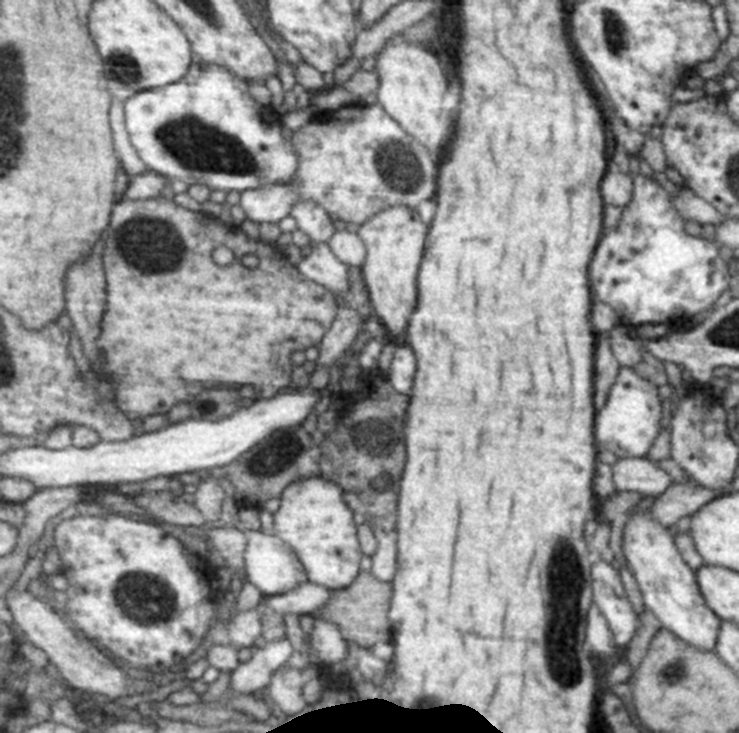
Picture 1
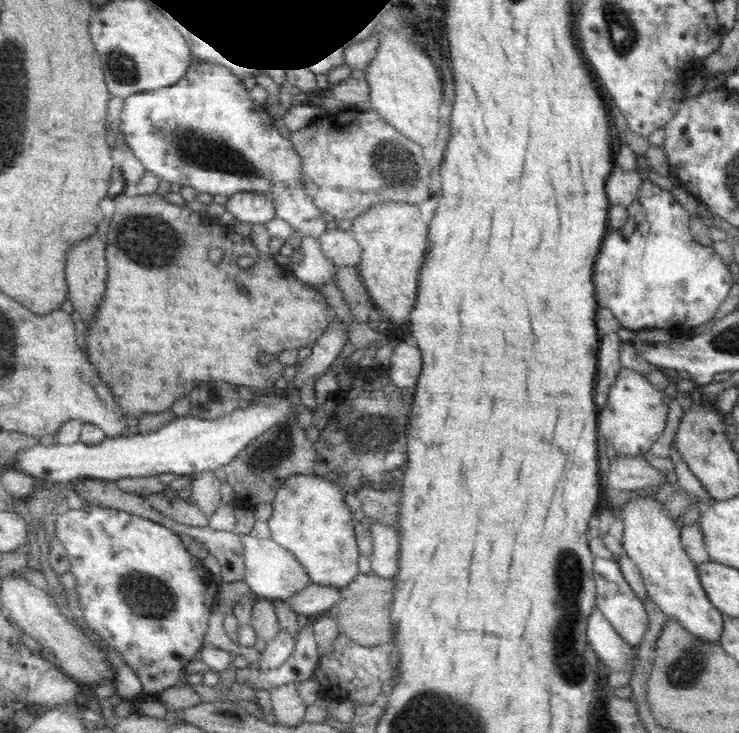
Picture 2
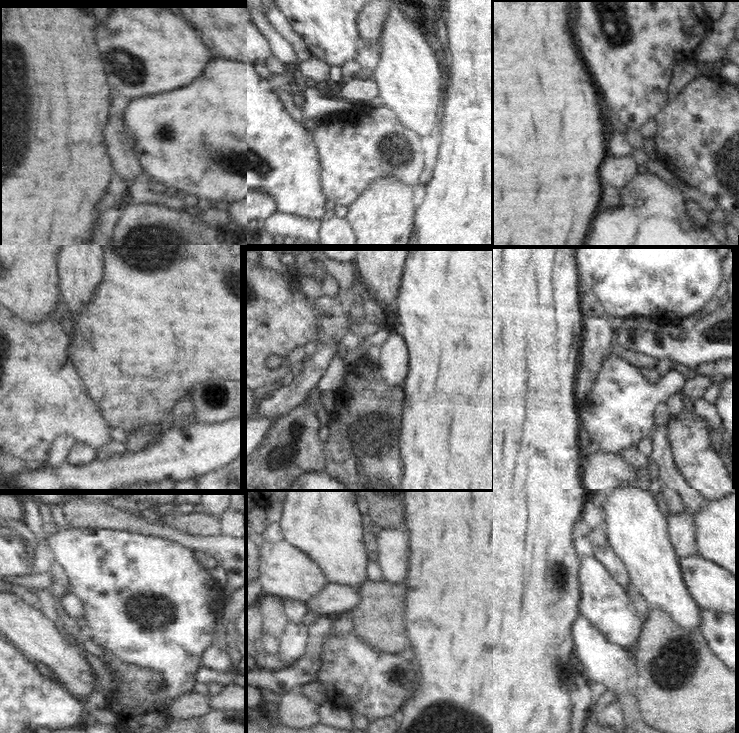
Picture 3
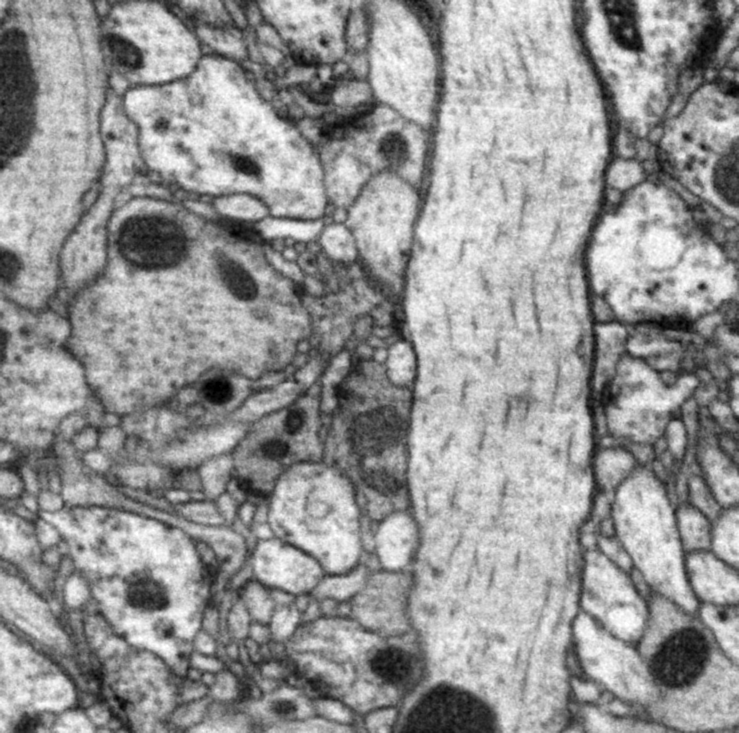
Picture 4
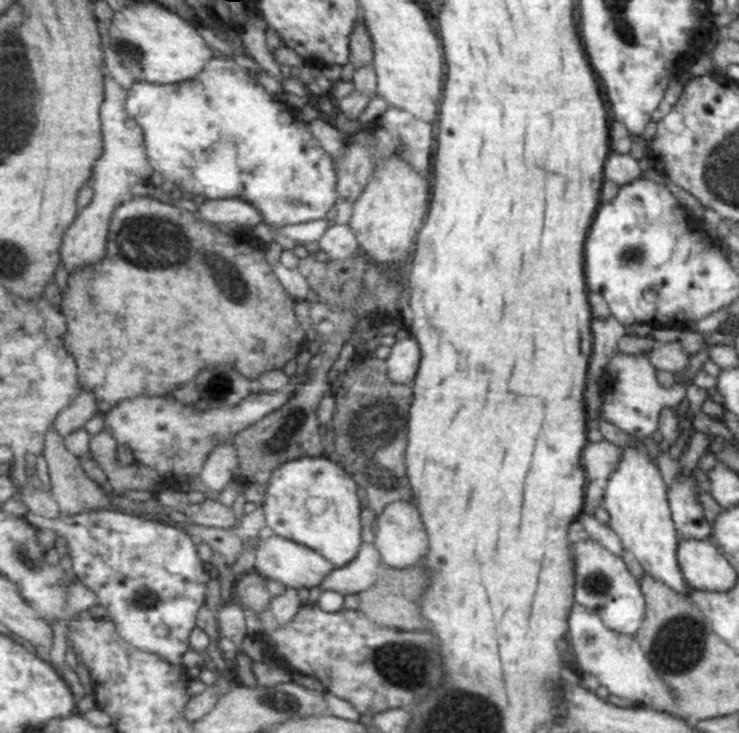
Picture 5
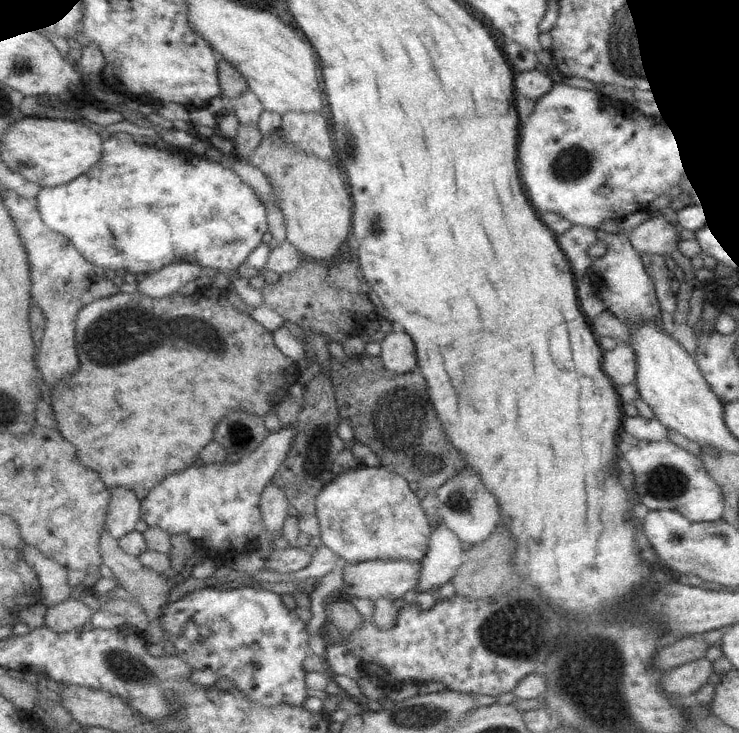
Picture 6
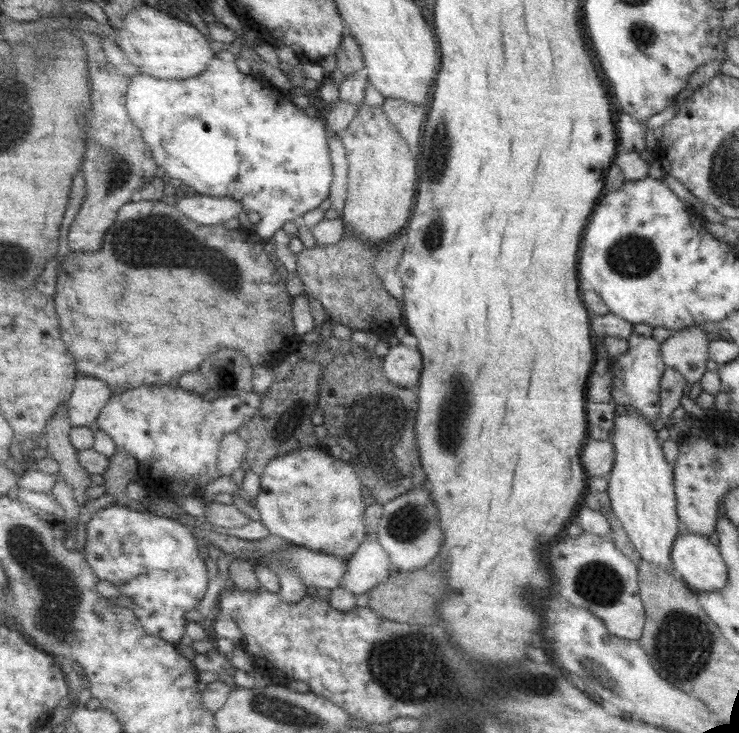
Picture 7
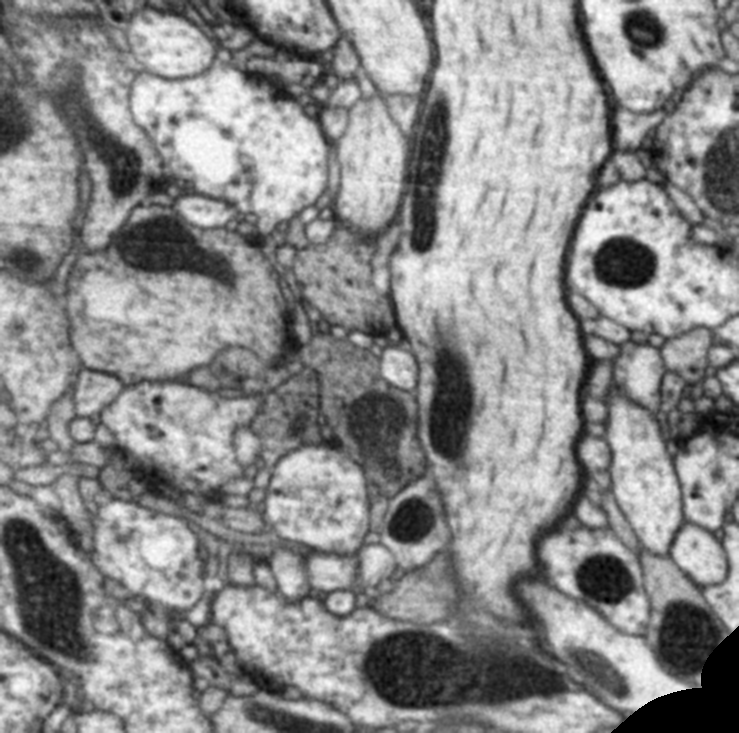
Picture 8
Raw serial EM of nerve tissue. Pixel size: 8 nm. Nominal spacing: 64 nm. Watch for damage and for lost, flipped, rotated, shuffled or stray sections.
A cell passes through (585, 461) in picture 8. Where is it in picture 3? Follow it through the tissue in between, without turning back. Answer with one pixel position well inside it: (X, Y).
(599, 473)

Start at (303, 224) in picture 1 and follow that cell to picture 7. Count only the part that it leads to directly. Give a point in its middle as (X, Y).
(232, 135)

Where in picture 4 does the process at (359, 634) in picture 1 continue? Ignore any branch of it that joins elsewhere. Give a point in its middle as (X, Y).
(383, 607)

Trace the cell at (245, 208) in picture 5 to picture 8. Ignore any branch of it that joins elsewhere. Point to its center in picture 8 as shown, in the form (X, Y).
(204, 211)

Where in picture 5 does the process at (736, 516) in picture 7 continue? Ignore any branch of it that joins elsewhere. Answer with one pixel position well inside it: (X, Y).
(729, 489)

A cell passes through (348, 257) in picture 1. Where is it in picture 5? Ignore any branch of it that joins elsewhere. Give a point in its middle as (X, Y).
(340, 242)

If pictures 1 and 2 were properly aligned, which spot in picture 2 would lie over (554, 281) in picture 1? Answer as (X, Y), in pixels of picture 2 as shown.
(560, 285)

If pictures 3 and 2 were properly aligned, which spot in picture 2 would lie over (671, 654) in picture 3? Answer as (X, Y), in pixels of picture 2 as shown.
(685, 654)

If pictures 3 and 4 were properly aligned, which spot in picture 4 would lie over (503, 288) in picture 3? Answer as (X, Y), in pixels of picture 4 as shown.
(518, 303)

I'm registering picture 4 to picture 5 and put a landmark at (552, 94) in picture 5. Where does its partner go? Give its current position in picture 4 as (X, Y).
(553, 94)

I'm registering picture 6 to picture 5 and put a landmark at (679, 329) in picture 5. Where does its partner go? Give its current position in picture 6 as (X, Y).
(646, 211)

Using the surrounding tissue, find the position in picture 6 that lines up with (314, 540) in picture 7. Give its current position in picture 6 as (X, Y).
(385, 548)

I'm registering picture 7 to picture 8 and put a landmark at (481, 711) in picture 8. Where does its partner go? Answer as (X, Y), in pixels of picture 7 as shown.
(480, 712)

